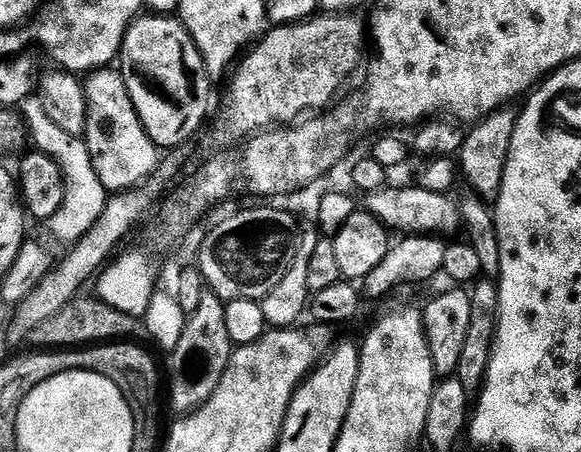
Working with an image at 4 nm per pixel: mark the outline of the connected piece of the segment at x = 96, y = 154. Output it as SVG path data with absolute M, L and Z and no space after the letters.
M95 70L85 80L84 86L87 101L87 123L84 142L90 150L89 166L94 168L96 177L100 177L100 181L107 193L133 191L134 188L141 187L146 180L152 177L152 173L158 170L160 149L150 140L150 134L144 129L144 125L132 105L132 97L128 97L126 81L121 70Z

